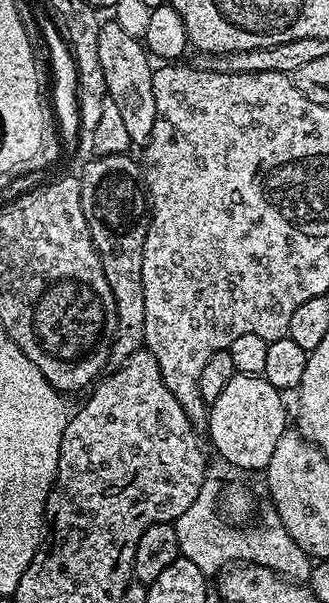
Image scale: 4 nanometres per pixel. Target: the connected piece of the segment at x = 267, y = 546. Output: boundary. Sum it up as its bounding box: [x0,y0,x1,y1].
[173,476,313,583]

